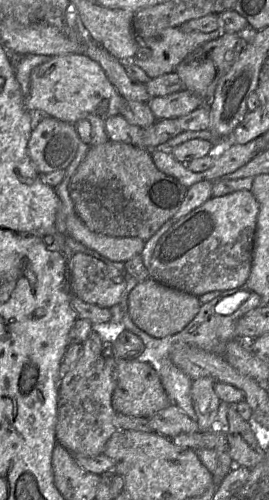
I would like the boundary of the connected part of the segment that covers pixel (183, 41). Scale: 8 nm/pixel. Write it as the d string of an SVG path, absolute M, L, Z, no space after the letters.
M173 27L165 29L155 38L139 40L139 46L146 46L152 52L150 59L140 61L143 67L141 70L150 79L172 73L189 54L205 43L216 40L223 33L221 30L186 33L179 27Z

